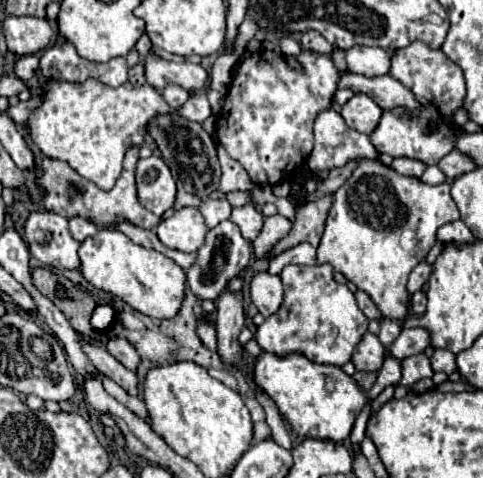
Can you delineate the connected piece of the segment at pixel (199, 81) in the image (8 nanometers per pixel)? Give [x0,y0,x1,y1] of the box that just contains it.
[136,36,208,92]

